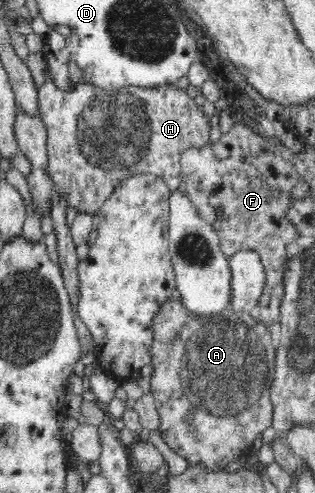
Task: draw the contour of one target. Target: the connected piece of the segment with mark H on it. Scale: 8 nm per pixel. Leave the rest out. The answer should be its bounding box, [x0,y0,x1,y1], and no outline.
[38,68,210,214]

